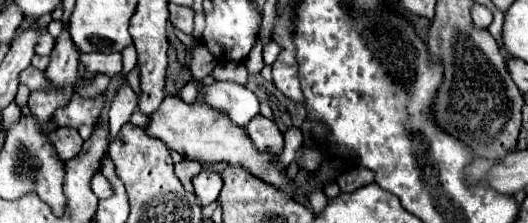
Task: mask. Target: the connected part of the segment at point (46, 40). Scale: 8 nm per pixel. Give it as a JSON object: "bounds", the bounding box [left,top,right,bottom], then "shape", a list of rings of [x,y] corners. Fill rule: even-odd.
{"bounds":[38,32,54,56],"shape":[[[44,32],[42,36],[40,36],[40,42],[38,42],[38,54],[40,56],[50,56],[50,52],[52,52],[52,46],[54,46],[54,38],[48,34],[48,32]]]}

